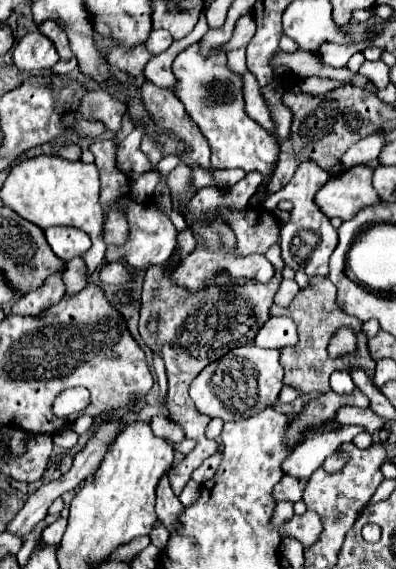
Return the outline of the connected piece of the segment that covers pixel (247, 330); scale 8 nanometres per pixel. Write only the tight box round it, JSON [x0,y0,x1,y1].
[140,228,284,494]

